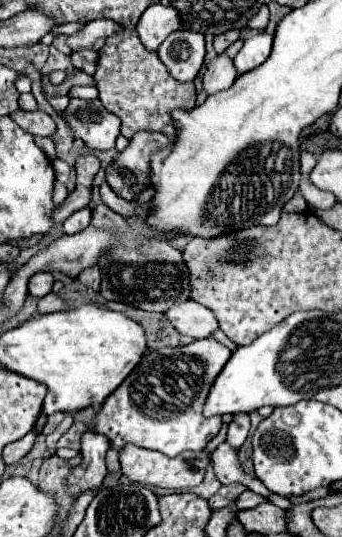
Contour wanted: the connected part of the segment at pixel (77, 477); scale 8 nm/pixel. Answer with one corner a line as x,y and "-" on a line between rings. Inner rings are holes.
92,430
82,436
82,462
68,474
68,494
80,496
84,492
96,490
102,486
104,476
108,474
104,454
110,448
110,442

